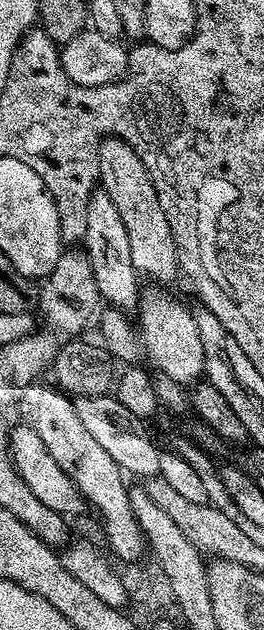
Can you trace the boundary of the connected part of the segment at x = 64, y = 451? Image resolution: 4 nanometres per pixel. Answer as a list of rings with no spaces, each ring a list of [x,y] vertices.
[[[70,396],[65,401],[34,400],[31,407],[31,424],[39,439],[43,439],[43,447],[51,451],[55,463],[63,467],[63,471],[72,479],[75,487],[79,487],[91,509],[101,516],[105,541],[110,549],[108,552],[121,561],[137,561],[141,556],[146,556],[145,536],[131,511],[129,489],[127,484],[125,485],[123,470],[115,463],[115,459],[111,459],[111,455],[107,455],[107,450],[87,432],[87,427],[83,427],[83,422],[75,412],[73,397]]]

